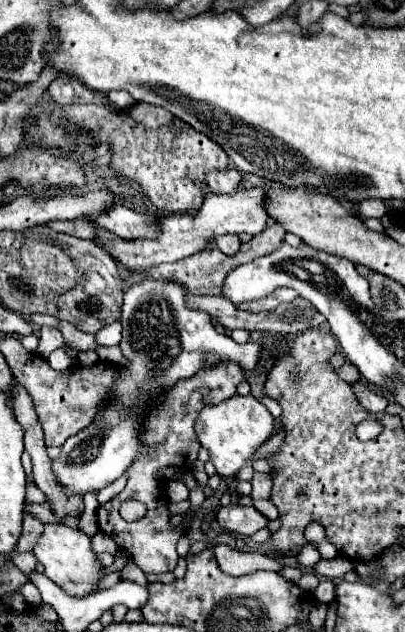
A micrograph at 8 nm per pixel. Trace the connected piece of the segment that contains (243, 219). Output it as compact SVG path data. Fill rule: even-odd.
M241 189L235 195L215 195L207 193L201 211L187 213L187 215L167 215L161 219L161 235L159 239L121 239L121 241L99 241L105 251L119 259L127 269L149 269L159 263L175 263L185 257L195 255L197 251L205 249L207 243L225 233L249 233L259 235L265 231L269 223L269 213L265 211L265 189Z

